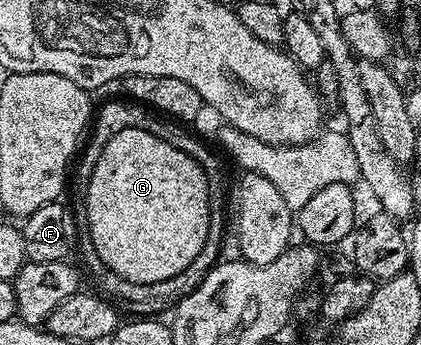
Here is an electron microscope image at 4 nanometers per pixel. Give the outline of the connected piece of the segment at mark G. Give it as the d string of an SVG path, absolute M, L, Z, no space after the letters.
M127 127L121 131L113 130L111 134L112 136L105 141L104 148L95 156L94 173L90 173L90 185L86 189L86 213L83 218L88 220L88 235L92 238L94 249L104 262L104 266L118 273L118 277L124 277L126 281L134 281L138 285L154 285L158 281L170 281L170 277L178 277L178 273L182 273L182 269L186 269L186 265L190 265L190 261L194 261L194 257L202 253L202 245L206 245L212 212L212 192L208 190L204 170L200 168L198 161L194 161L194 157L182 153L182 149L174 149L170 141L162 141L162 137L154 137L154 133L146 129Z

